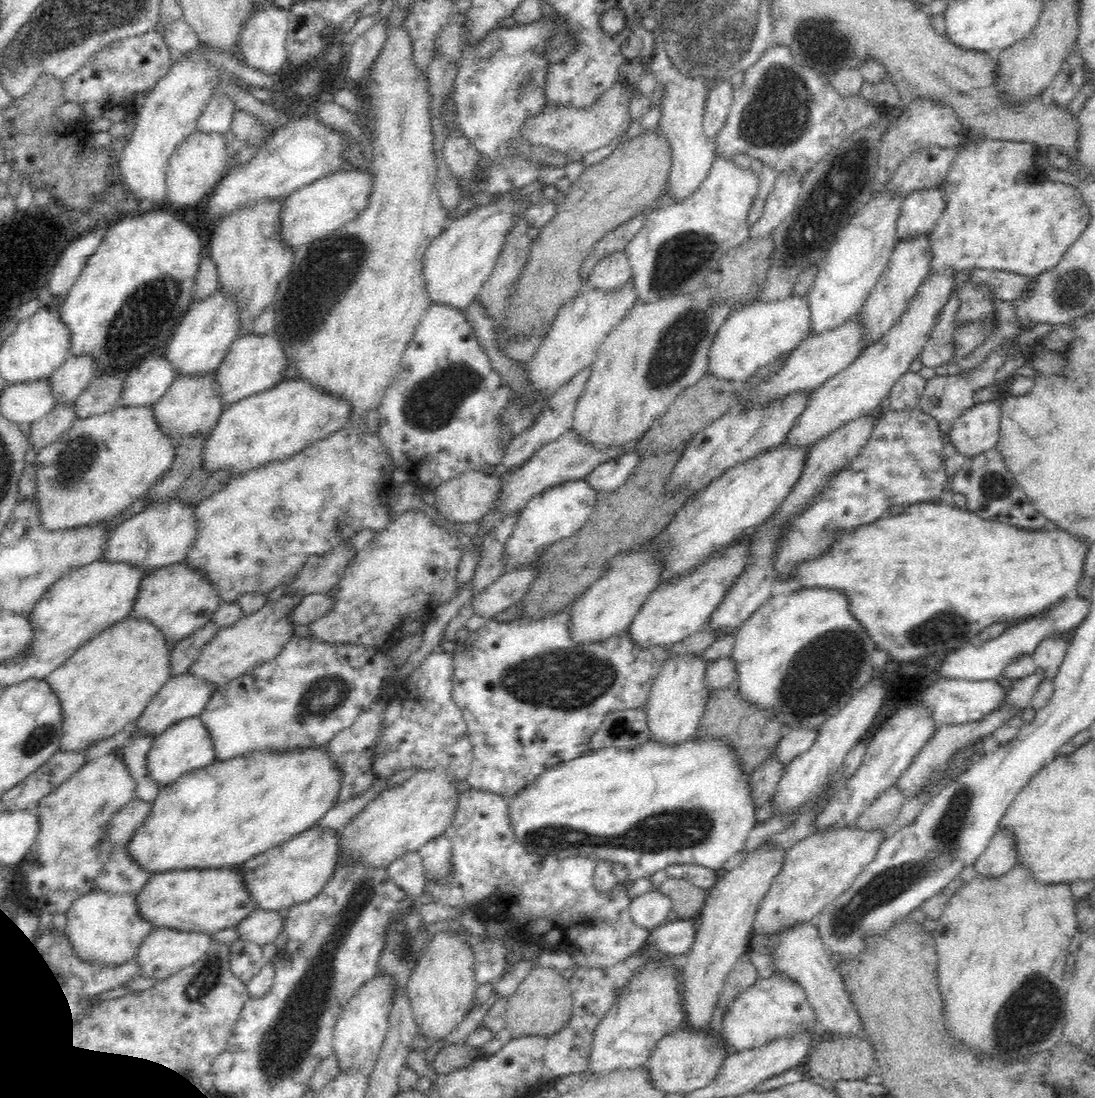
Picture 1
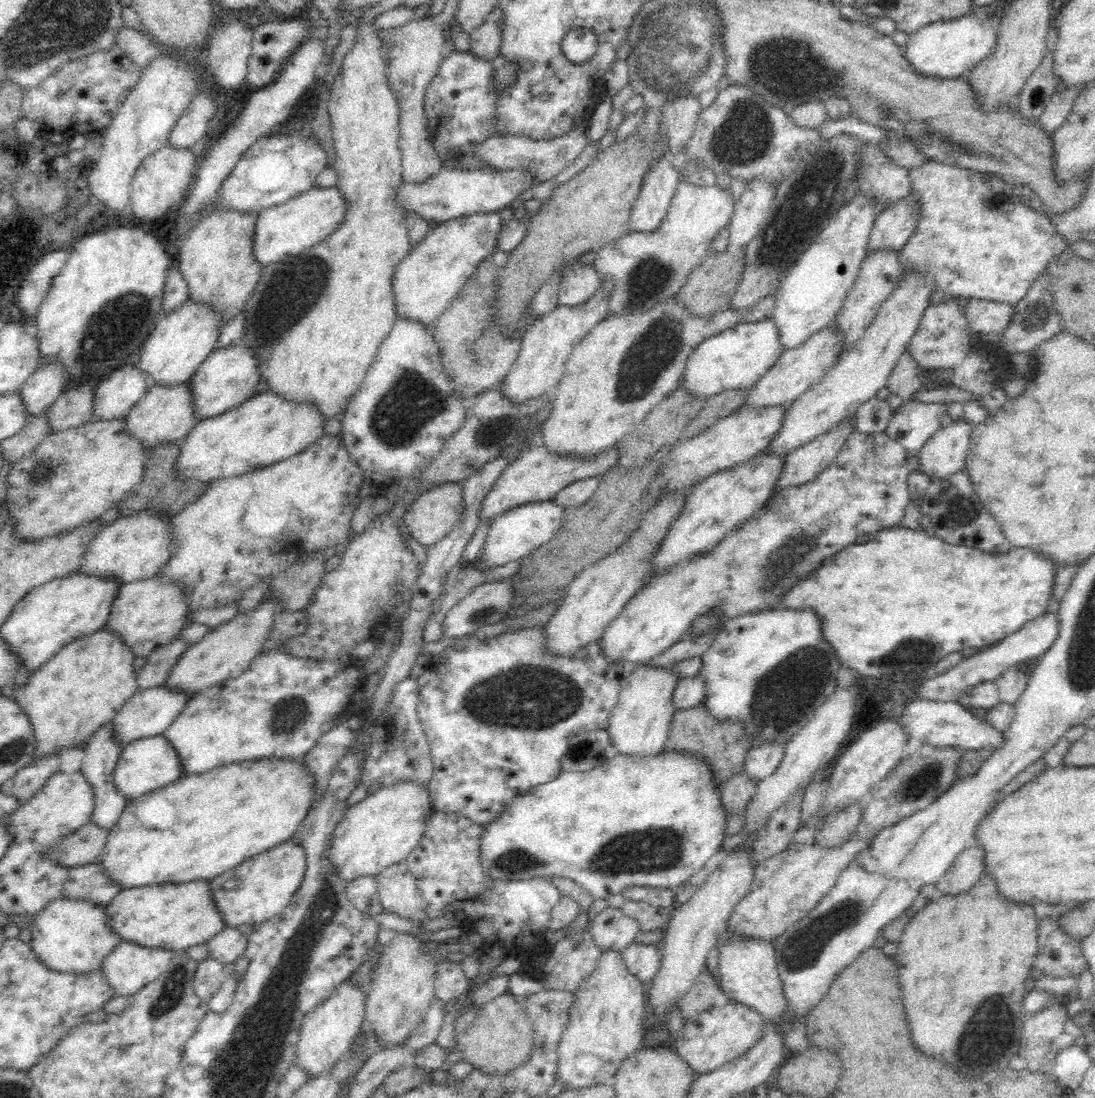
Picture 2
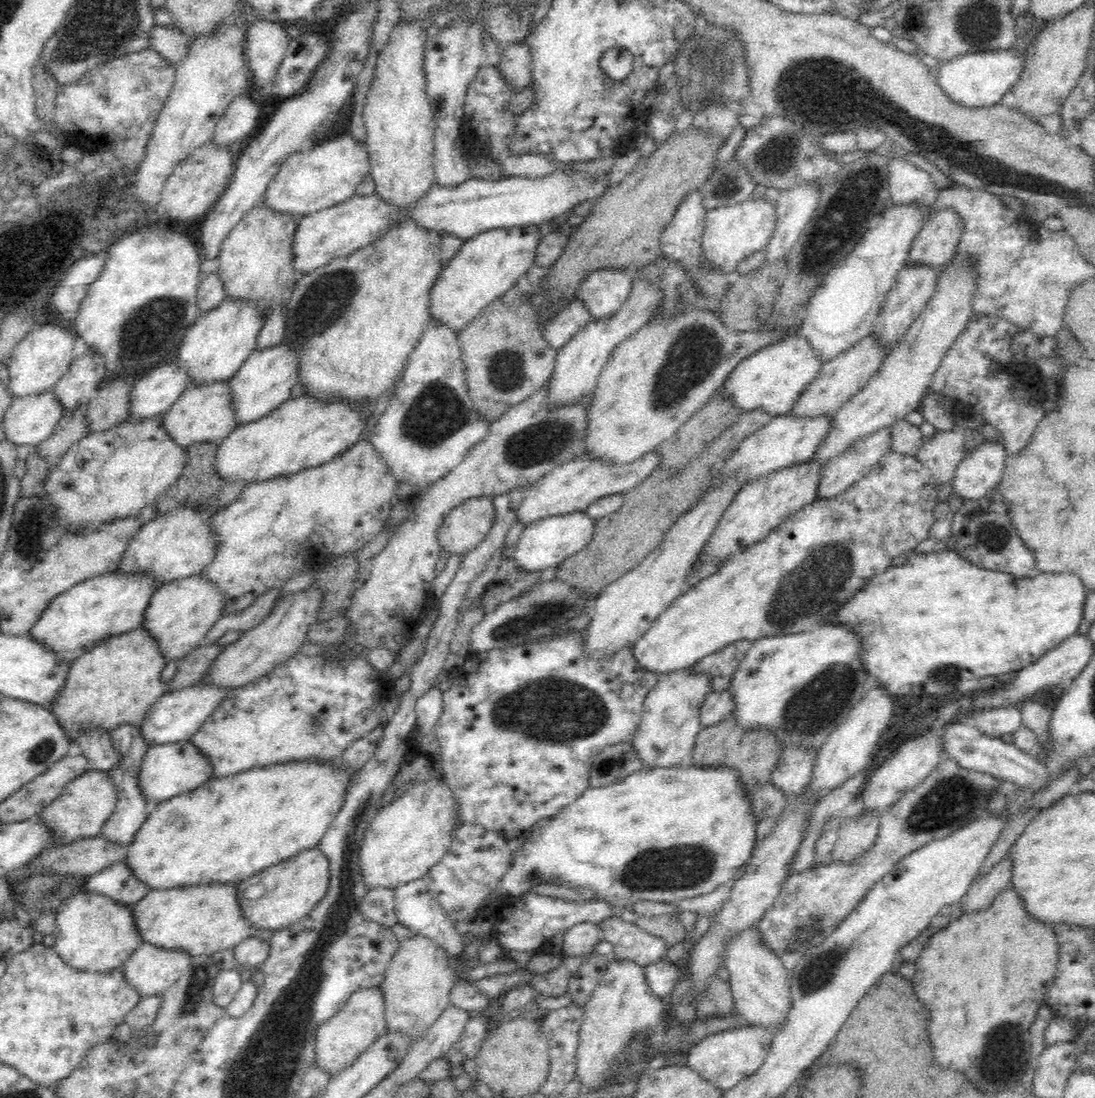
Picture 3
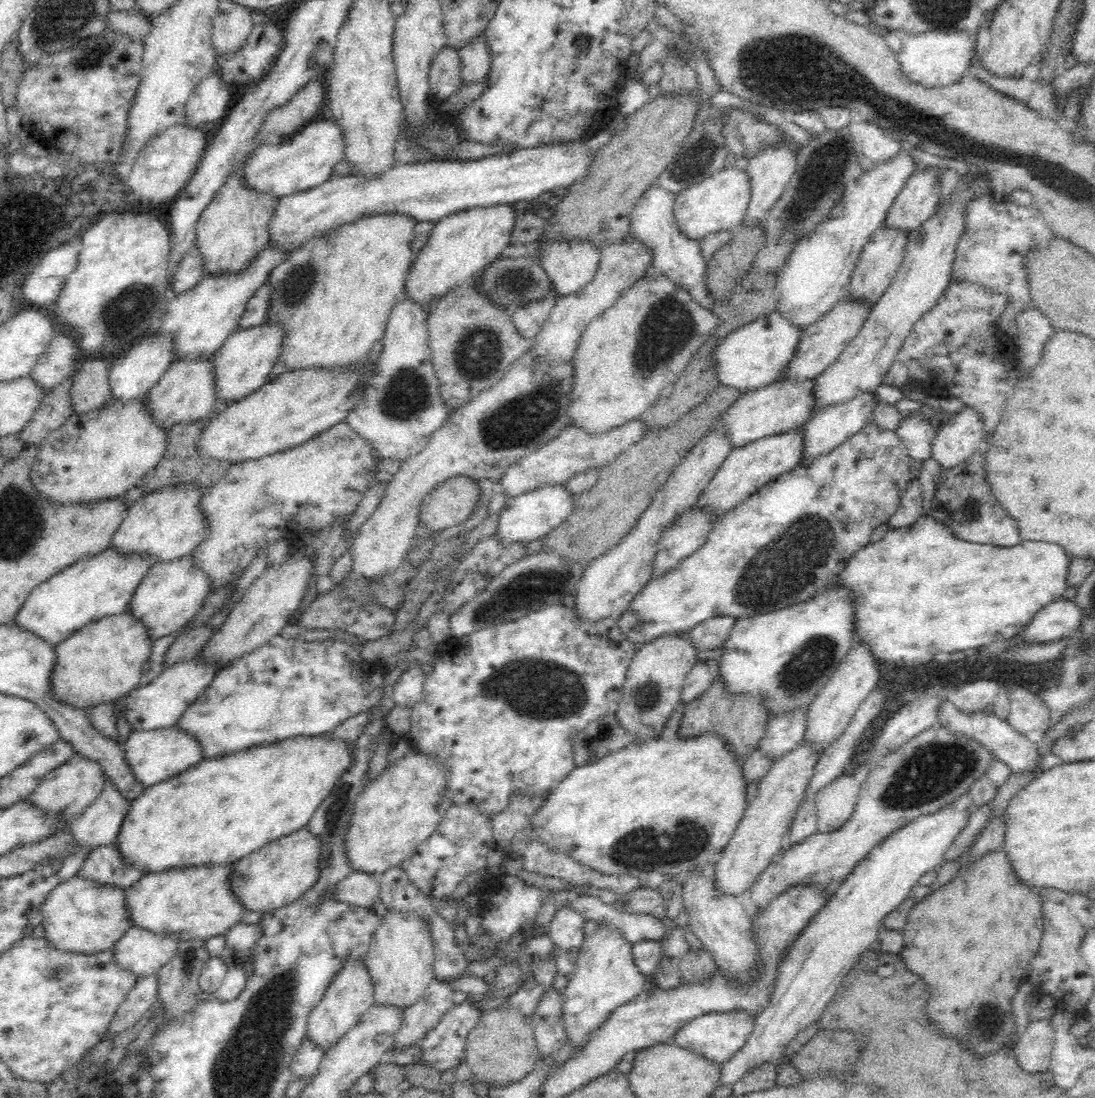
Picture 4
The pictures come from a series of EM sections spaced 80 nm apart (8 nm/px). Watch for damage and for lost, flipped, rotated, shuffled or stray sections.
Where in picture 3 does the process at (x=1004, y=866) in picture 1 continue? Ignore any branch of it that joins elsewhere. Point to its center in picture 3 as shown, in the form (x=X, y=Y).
(x=982, y=892)

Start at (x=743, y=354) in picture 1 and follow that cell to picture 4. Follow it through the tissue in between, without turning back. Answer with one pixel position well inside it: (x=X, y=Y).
(x=760, y=353)

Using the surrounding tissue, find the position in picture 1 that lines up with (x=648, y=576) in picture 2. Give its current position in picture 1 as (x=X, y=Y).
(x=686, y=551)

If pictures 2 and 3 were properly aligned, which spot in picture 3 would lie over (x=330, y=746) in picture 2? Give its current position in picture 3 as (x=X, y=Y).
(x=351, y=759)

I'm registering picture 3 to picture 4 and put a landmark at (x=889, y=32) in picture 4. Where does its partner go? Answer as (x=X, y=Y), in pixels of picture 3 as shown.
(x=925, y=57)

